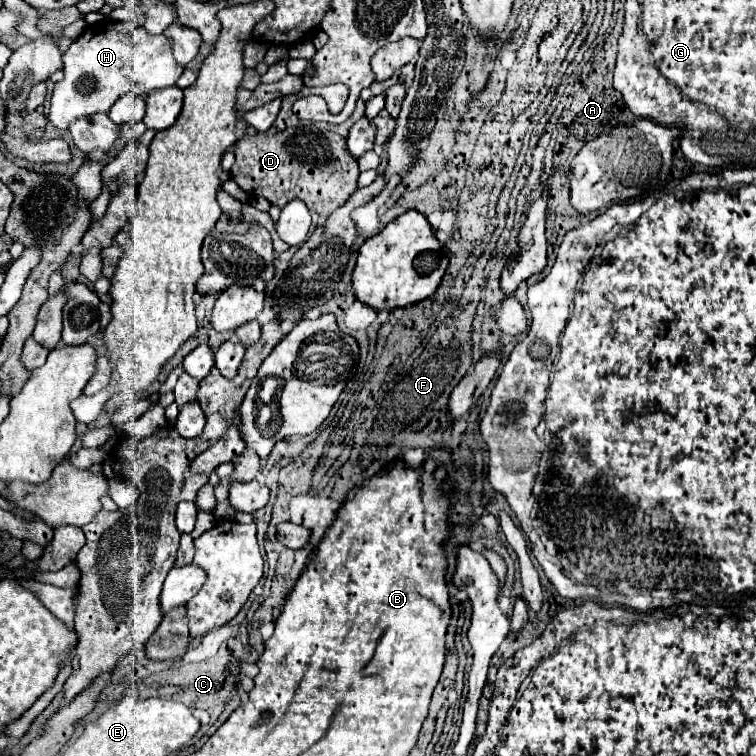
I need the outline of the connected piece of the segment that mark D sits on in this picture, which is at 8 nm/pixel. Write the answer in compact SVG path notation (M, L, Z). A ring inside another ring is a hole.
M334 84L326 87L315 88L303 88L301 92L297 94L289 94L283 98L283 106L281 106L281 112L275 120L275 124L267 130L267 132L261 132L257 134L255 138L249 138L249 136L243 136L237 140L235 144L235 166L231 168L231 178L239 184L239 188L243 192L247 192L251 198L257 198L257 196L263 196L271 202L271 206L277 206L277 208L283 208L287 202L291 202L293 198L299 198L307 204L307 208L311 212L315 212L319 216L319 224L323 224L327 220L327 216L337 210L339 206L343 206L347 202L347 198L357 190L357 178L359 178L359 164L357 164L357 158L353 158L349 152L347 152L347 132L351 128L353 122L357 122L359 118L365 116L365 102L363 100L357 100L357 108L353 112L353 116L349 118L349 122L343 122L343 124L329 124L329 122L305 122L301 118L297 118L291 110L293 102L301 96L307 96L307 94L315 94L322 96L328 105L329 110L333 114L339 113L348 98L349 89L344 84Z

